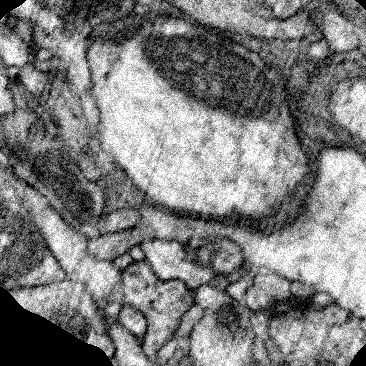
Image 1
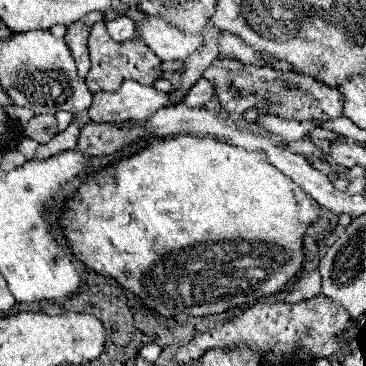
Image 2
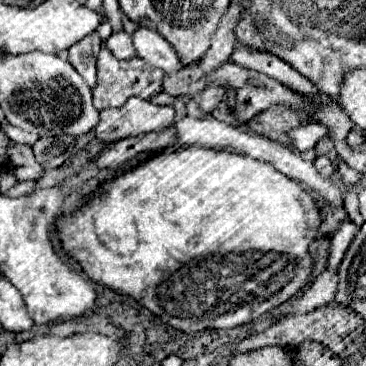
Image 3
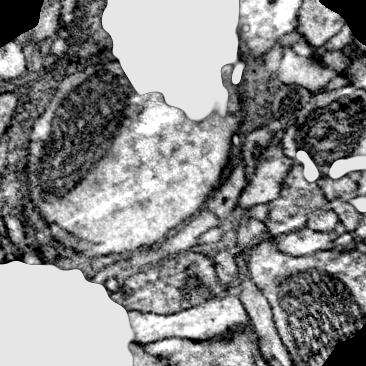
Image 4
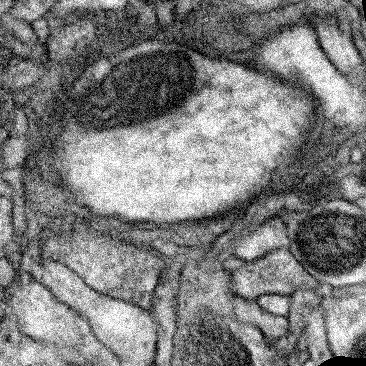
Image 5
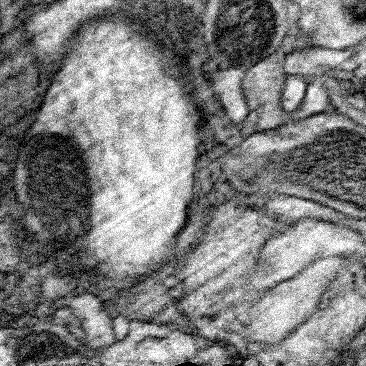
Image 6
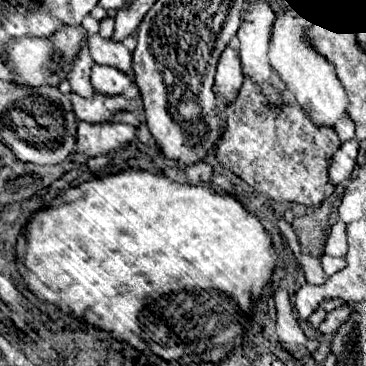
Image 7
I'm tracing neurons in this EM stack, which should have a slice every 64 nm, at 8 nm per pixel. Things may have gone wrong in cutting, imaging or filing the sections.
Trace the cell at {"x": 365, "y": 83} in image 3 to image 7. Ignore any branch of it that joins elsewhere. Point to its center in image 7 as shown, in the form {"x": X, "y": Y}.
{"x": 313, "y": 78}

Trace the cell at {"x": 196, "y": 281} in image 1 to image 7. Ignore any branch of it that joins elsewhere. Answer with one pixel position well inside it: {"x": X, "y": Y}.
{"x": 93, "y": 140}

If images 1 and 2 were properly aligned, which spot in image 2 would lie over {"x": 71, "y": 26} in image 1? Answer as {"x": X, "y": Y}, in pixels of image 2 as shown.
{"x": 357, "y": 220}

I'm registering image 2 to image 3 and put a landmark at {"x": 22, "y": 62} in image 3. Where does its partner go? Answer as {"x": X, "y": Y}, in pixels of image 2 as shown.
{"x": 17, "y": 39}

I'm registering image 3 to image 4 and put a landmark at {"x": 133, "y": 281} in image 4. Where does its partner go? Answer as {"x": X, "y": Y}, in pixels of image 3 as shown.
{"x": 291, "y": 144}

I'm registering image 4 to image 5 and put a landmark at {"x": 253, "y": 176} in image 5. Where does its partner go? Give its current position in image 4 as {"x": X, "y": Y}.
{"x": 230, "y": 128}

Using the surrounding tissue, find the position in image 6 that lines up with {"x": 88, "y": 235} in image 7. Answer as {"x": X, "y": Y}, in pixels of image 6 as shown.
{"x": 136, "y": 81}

